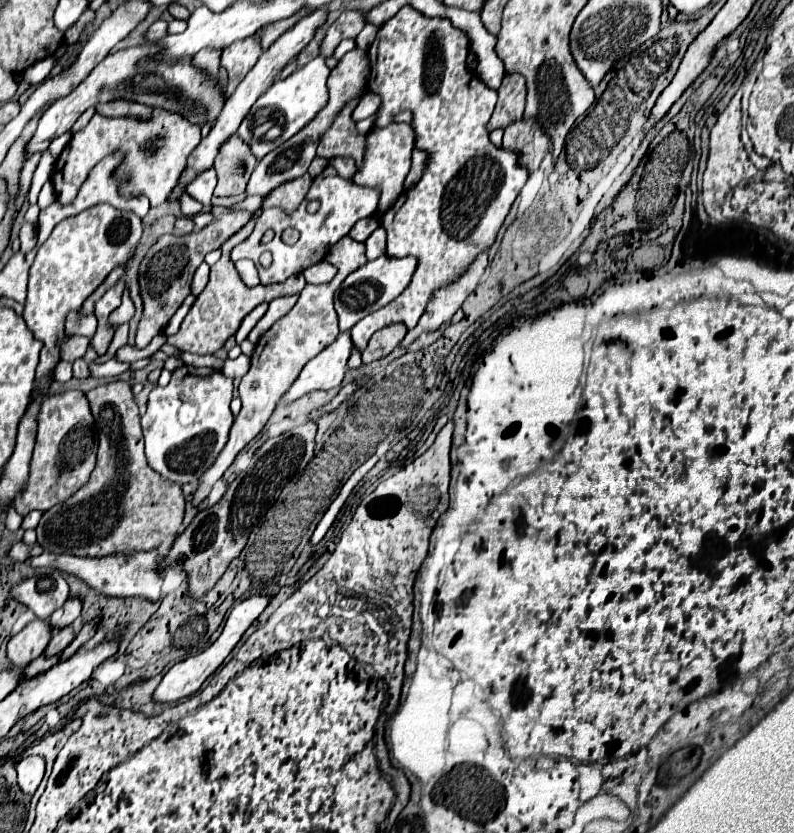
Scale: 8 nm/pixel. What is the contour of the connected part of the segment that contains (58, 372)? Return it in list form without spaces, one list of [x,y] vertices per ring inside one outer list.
[[[60,360],[55,367],[54,381],[67,382],[73,377],[72,364]]]

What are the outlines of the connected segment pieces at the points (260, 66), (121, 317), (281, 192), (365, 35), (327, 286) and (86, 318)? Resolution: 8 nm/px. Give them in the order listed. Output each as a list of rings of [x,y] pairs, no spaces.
[[[321,7],[321,9],[317,9],[317,11],[309,13],[309,15],[305,15],[305,17],[299,19],[291,29],[287,29],[267,51],[261,53],[261,57],[259,57],[259,61],[255,63],[255,67],[253,67],[253,69],[249,71],[249,75],[239,83],[239,87],[235,89],[235,93],[227,99],[227,103],[225,103],[225,107],[223,107],[223,111],[221,111],[221,115],[219,115],[215,127],[213,127],[213,129],[209,131],[209,135],[201,141],[201,145],[197,147],[197,151],[193,151],[193,155],[189,157],[187,169],[185,169],[185,173],[181,175],[181,183],[177,185],[177,191],[173,193],[173,199],[177,199],[177,195],[185,191],[185,183],[189,183],[189,177],[193,177],[193,175],[197,175],[197,173],[201,173],[201,171],[213,167],[213,159],[217,157],[217,147],[221,147],[221,143],[225,143],[225,139],[229,139],[229,135],[237,133],[237,127],[241,125],[241,119],[245,119],[245,115],[249,113],[249,109],[253,107],[253,103],[259,99],[259,95],[261,95],[265,89],[269,89],[269,85],[275,81],[277,73],[279,73],[279,71],[281,71],[281,69],[283,69],[283,67],[285,67],[285,65],[315,37],[317,29],[327,21],[327,13],[329,13],[327,7]]]
[[[125,291],[121,307],[119,307],[117,311],[113,311],[113,315],[109,317],[109,321],[111,321],[115,327],[119,327],[121,323],[127,323],[127,321],[133,317],[133,311],[135,311],[135,309],[133,309],[133,303],[131,303],[131,299],[129,299],[127,291]]]
[[[305,173],[303,177],[277,187],[263,203],[263,209],[265,207],[281,207],[285,211],[295,211],[299,207],[299,203],[305,199],[309,187],[311,187],[311,177]]]
[[[367,23],[361,33],[356,37],[356,45],[358,49],[368,49],[369,46],[372,44],[374,41],[378,27],[371,24]]]
[[[345,235],[345,239],[341,239],[337,245],[333,245],[331,251],[327,251],[325,261],[331,263],[333,267],[337,267],[337,275],[329,283],[323,283],[323,285],[305,285],[305,289],[299,295],[297,305],[285,317],[275,321],[273,327],[257,341],[255,353],[251,355],[251,367],[239,383],[239,399],[243,403],[241,411],[233,421],[233,427],[229,431],[229,441],[227,441],[225,449],[219,453],[215,463],[201,475],[199,487],[193,493],[193,501],[191,501],[193,507],[199,507],[199,503],[211,493],[217,479],[233,463],[237,453],[251,439],[257,437],[257,433],[263,429],[269,415],[273,413],[277,401],[289,389],[289,383],[293,383],[293,379],[301,373],[305,363],[311,361],[315,355],[319,355],[325,347],[329,347],[337,339],[339,327],[337,327],[337,313],[333,309],[333,293],[349,273],[353,273],[361,265],[367,263],[365,243],[357,243],[349,235]]]
[[[79,309],[77,311],[71,311],[67,315],[67,321],[65,321],[65,329],[67,329],[67,335],[93,335],[93,331],[97,329],[97,319],[93,315],[79,315]]]

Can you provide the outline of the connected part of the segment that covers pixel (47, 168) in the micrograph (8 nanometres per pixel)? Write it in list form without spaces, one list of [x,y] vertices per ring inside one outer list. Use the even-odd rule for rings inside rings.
[[[46,149],[41,157],[39,165],[33,175],[32,184],[28,193],[30,205],[37,203],[38,195],[44,183],[51,179],[56,159],[53,158],[49,149]]]

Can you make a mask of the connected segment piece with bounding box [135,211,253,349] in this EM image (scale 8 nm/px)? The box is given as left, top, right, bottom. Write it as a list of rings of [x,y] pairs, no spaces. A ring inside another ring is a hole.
[[[247,211],[221,213],[201,231],[193,231],[189,235],[161,235],[155,241],[155,245],[147,251],[147,255],[143,257],[139,271],[137,271],[139,291],[141,291],[141,299],[143,299],[143,315],[139,319],[139,327],[137,327],[137,335],[135,335],[135,347],[143,349],[145,345],[149,345],[149,341],[155,335],[163,333],[165,323],[169,323],[169,319],[175,315],[177,307],[181,307],[181,303],[189,295],[195,269],[203,263],[205,255],[209,251],[219,249],[237,229],[247,225],[251,219],[253,219],[253,213],[247,213]]]

